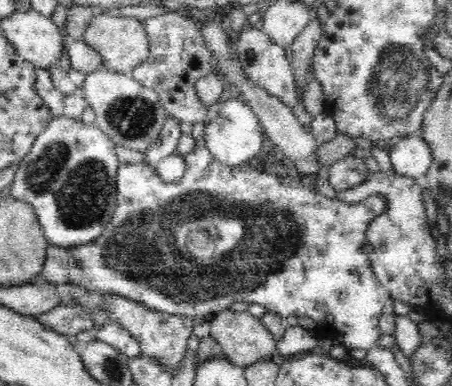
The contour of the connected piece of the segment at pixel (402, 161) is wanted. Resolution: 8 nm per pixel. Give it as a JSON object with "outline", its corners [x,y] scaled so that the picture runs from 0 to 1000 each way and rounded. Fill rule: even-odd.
{"outline":[[[894,352],[858,391],[865,427],[883,456],[934,466],[940,459],[958,394],[936,358]]]}

